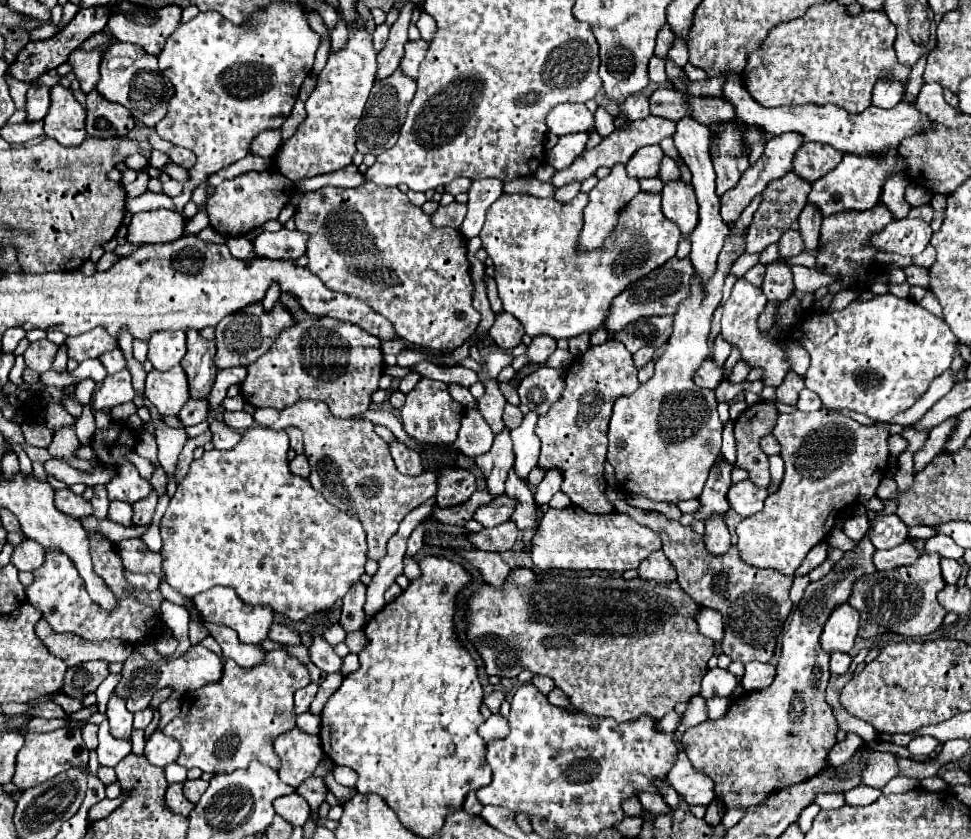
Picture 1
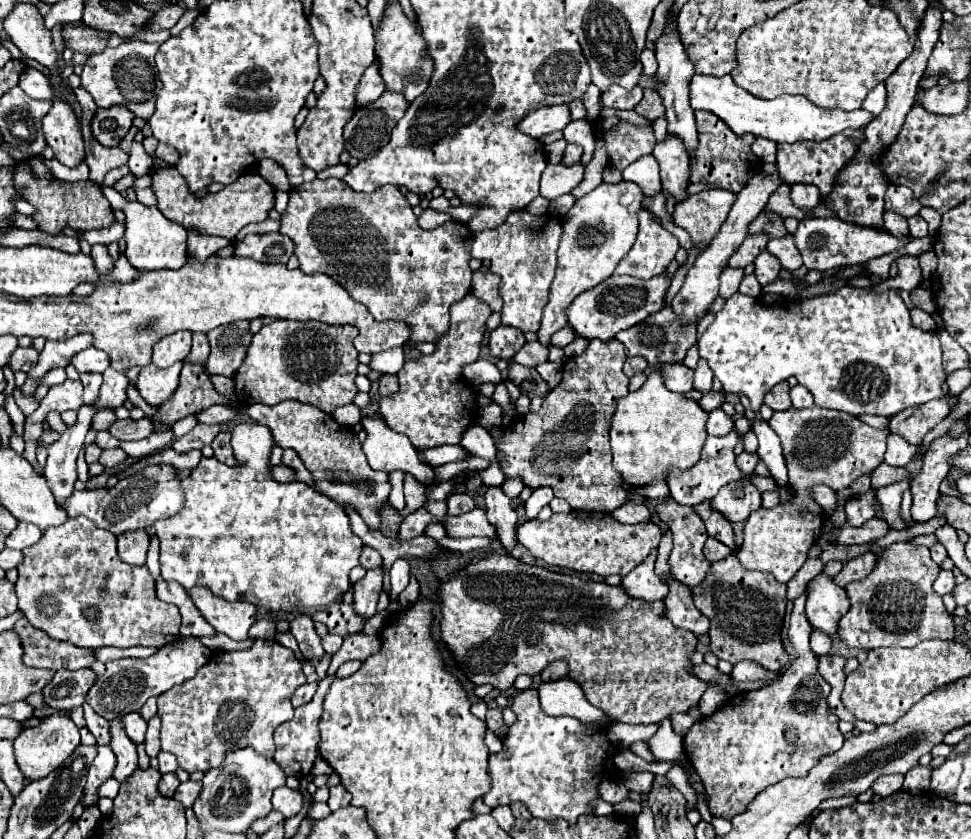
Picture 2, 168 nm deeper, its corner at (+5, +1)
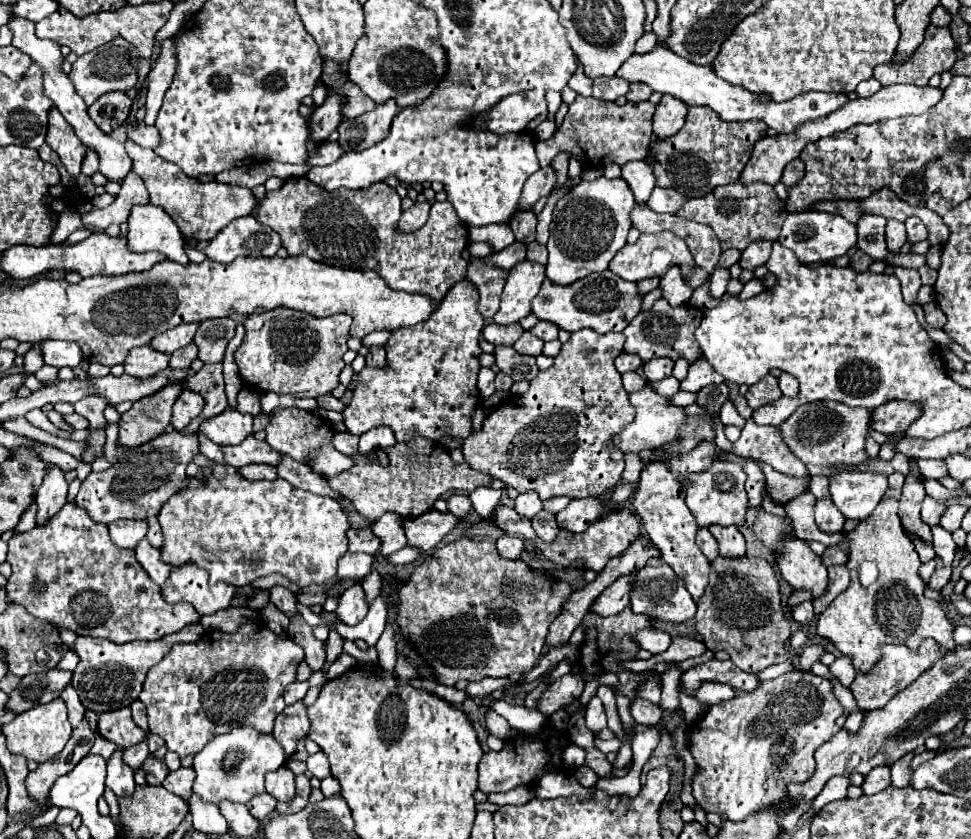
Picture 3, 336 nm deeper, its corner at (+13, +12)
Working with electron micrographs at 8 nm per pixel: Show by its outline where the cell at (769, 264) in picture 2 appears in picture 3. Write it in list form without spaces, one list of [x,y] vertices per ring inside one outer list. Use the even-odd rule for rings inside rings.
[[[757,240],[757,242],[749,244],[749,246],[743,250],[739,264],[741,264],[741,268],[745,268],[745,270],[755,270],[757,266],[765,264],[765,262],[769,260],[769,256],[771,256],[771,242],[767,242],[767,240]]]

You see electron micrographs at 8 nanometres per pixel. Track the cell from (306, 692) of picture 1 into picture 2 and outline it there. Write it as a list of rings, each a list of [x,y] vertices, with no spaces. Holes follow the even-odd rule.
[[[305,683],[305,685],[297,687],[297,691],[293,693],[293,699],[291,699],[293,707],[301,707],[301,705],[309,703],[313,699],[315,691],[317,691],[317,683]]]

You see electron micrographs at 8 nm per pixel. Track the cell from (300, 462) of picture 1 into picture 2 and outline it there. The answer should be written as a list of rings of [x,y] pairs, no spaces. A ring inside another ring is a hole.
[[[277,465],[277,467],[271,467],[271,475],[277,483],[291,483],[295,481],[295,471],[285,467],[285,465]]]

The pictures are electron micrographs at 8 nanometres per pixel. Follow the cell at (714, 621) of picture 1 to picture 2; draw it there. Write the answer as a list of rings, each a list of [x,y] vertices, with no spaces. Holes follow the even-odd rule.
[[[669,575],[661,577],[663,583],[667,583],[669,593],[665,595],[665,615],[675,627],[685,627],[687,631],[693,631],[695,635],[709,631],[709,619],[697,611],[693,603],[693,593],[683,583],[677,583]]]

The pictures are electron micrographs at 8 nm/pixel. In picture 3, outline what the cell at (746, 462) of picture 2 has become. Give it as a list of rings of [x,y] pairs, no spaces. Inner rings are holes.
[[[749,418],[741,430],[739,440],[733,442],[731,452],[745,460],[761,460],[787,476],[809,478],[805,464],[797,460],[793,452],[789,452],[781,440],[779,428],[775,426],[761,426]]]

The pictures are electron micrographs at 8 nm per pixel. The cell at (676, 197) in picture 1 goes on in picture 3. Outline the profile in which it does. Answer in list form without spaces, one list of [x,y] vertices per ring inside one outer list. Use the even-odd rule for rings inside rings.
[[[663,96],[661,104],[655,110],[653,116],[653,134],[657,140],[665,140],[673,136],[685,122],[687,106],[681,104],[681,100],[673,96]]]

